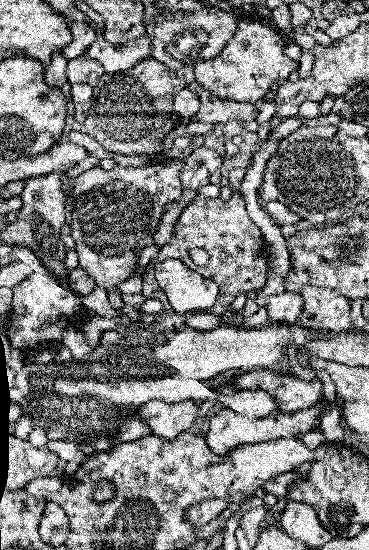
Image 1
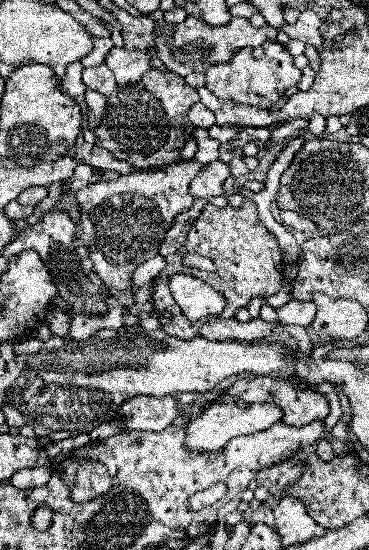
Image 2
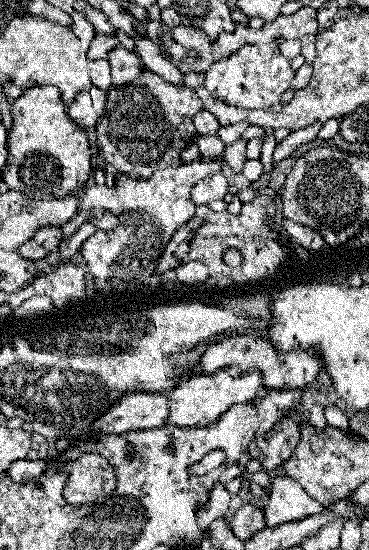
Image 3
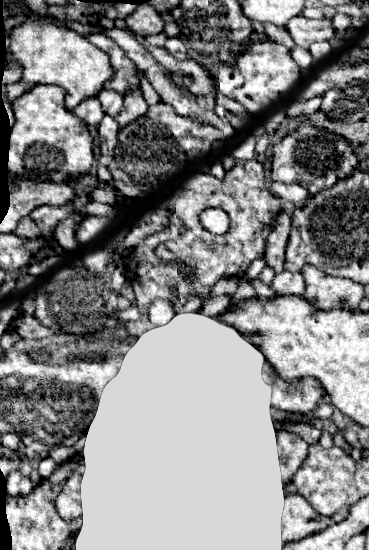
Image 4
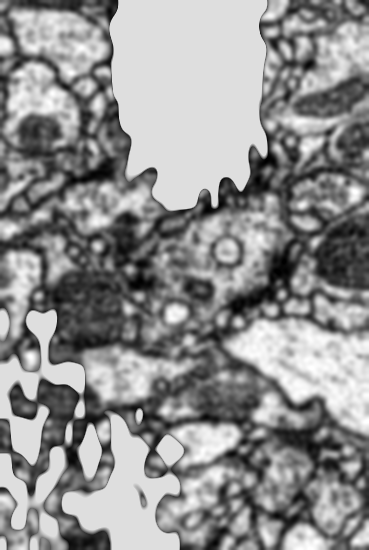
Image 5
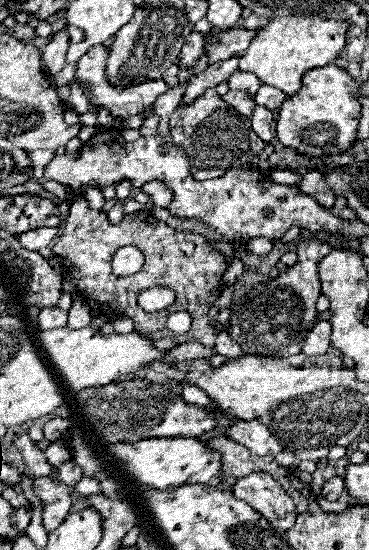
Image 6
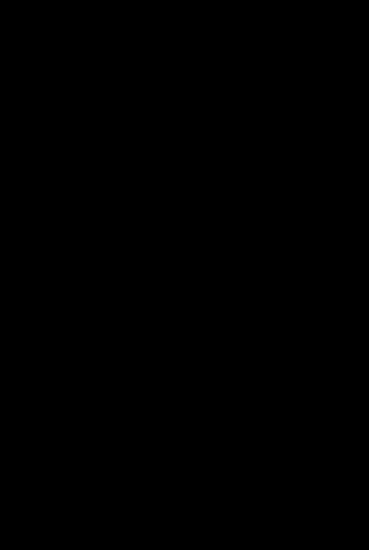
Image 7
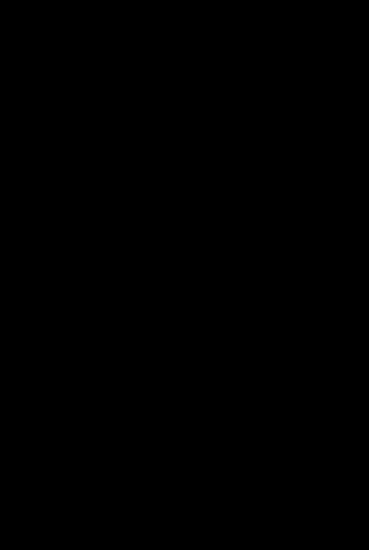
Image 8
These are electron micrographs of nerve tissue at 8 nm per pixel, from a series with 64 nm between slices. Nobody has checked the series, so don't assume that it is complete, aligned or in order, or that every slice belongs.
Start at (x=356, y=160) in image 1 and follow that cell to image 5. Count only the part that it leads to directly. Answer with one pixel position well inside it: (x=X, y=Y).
(x=328, y=194)

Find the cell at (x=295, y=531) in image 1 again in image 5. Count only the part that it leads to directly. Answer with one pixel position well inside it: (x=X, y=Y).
(x=301, y=541)

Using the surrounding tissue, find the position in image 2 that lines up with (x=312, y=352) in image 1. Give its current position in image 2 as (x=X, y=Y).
(x=324, y=361)

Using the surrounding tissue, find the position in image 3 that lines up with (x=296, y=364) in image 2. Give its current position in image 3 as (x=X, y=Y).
(x=284, y=319)

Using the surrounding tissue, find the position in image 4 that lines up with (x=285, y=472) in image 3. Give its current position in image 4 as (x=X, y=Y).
(x=289, y=483)

